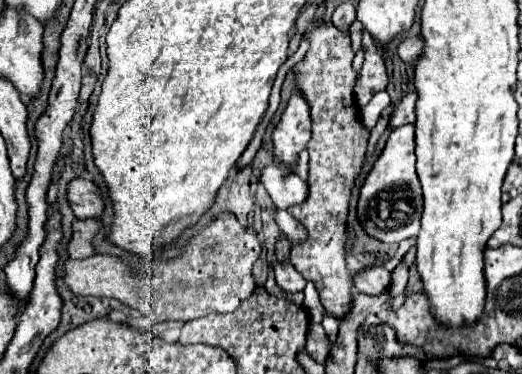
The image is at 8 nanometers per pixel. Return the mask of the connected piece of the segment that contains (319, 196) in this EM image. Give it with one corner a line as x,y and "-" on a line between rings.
317,20
309,24
303,34
309,40
309,50
301,62
297,62
291,72
295,76
295,90
305,96
313,120
313,136
309,140
309,196
305,202
289,206
287,212
301,222
307,230
307,240
291,248
291,264
309,282
315,284
321,304
337,320
343,320
353,302
353,280
345,262
345,220
347,202
351,196
353,182
363,166
367,154
367,142
371,130
361,122
359,106
353,96
355,70
351,48
351,36
345,36
333,22

